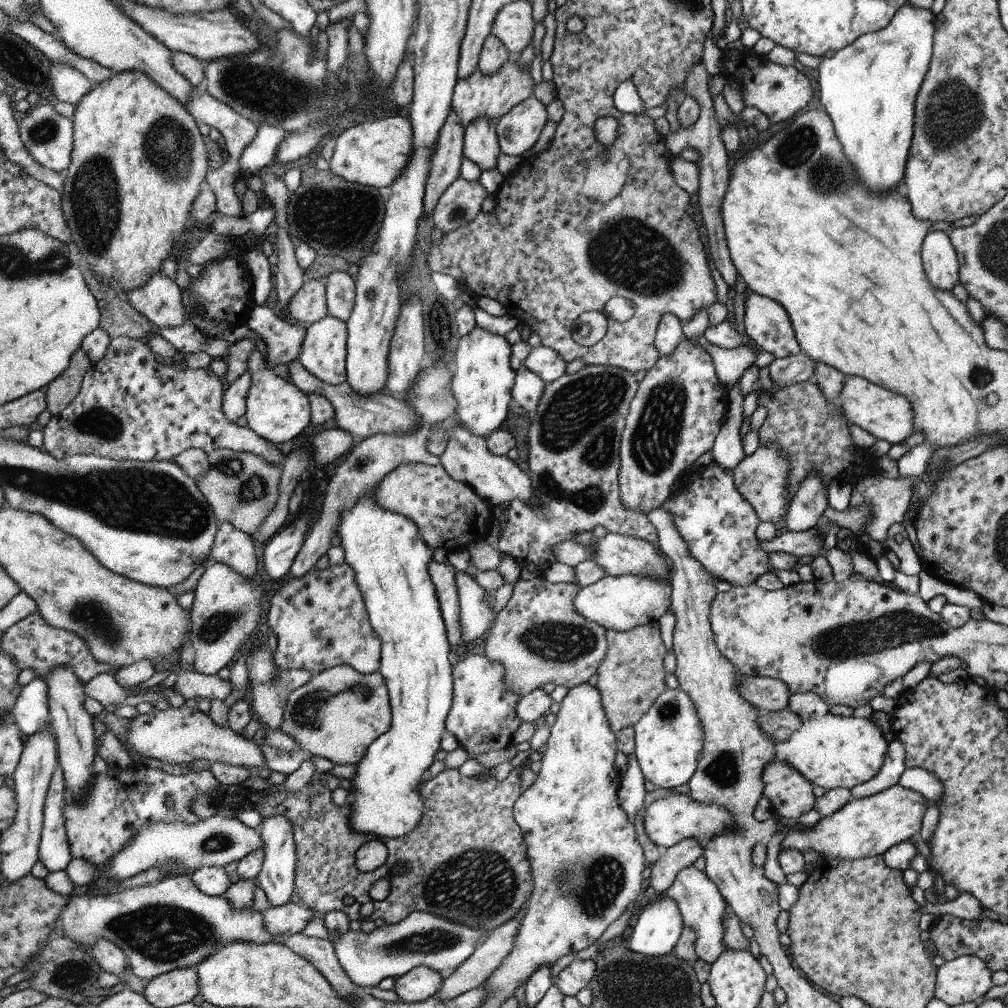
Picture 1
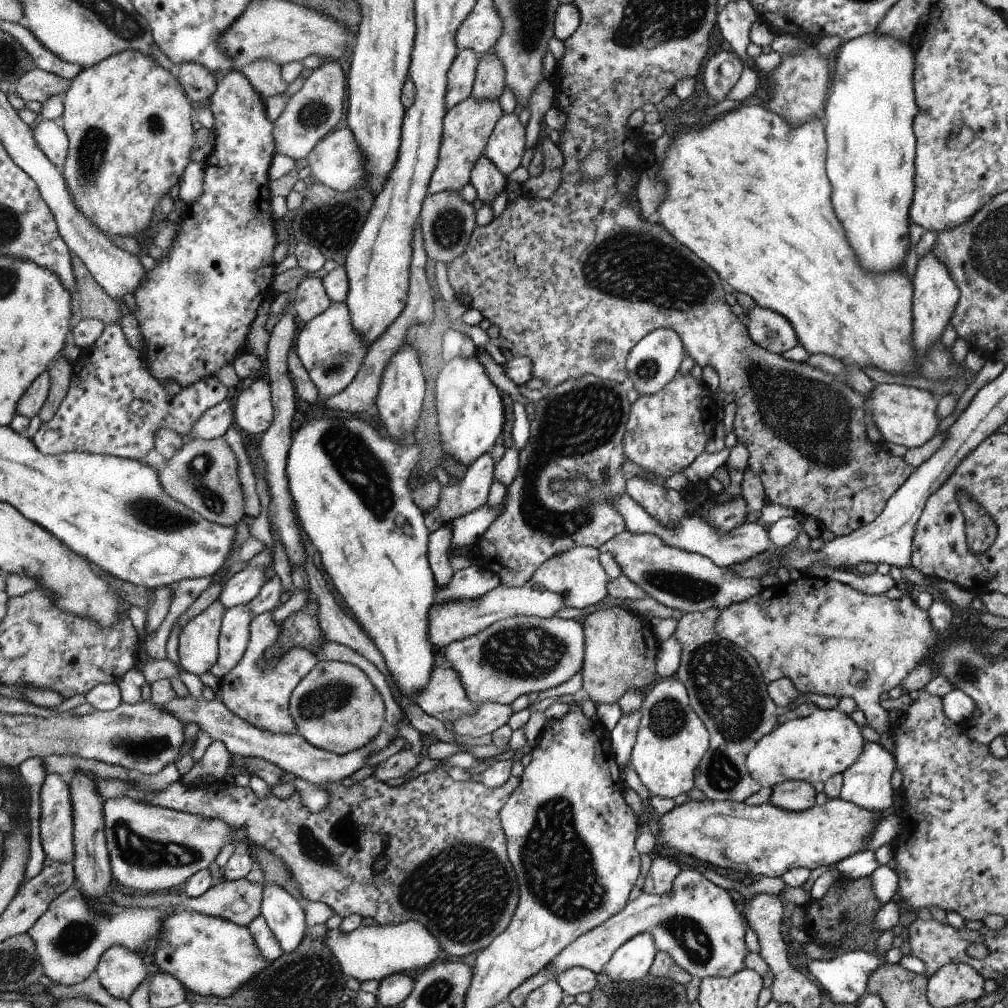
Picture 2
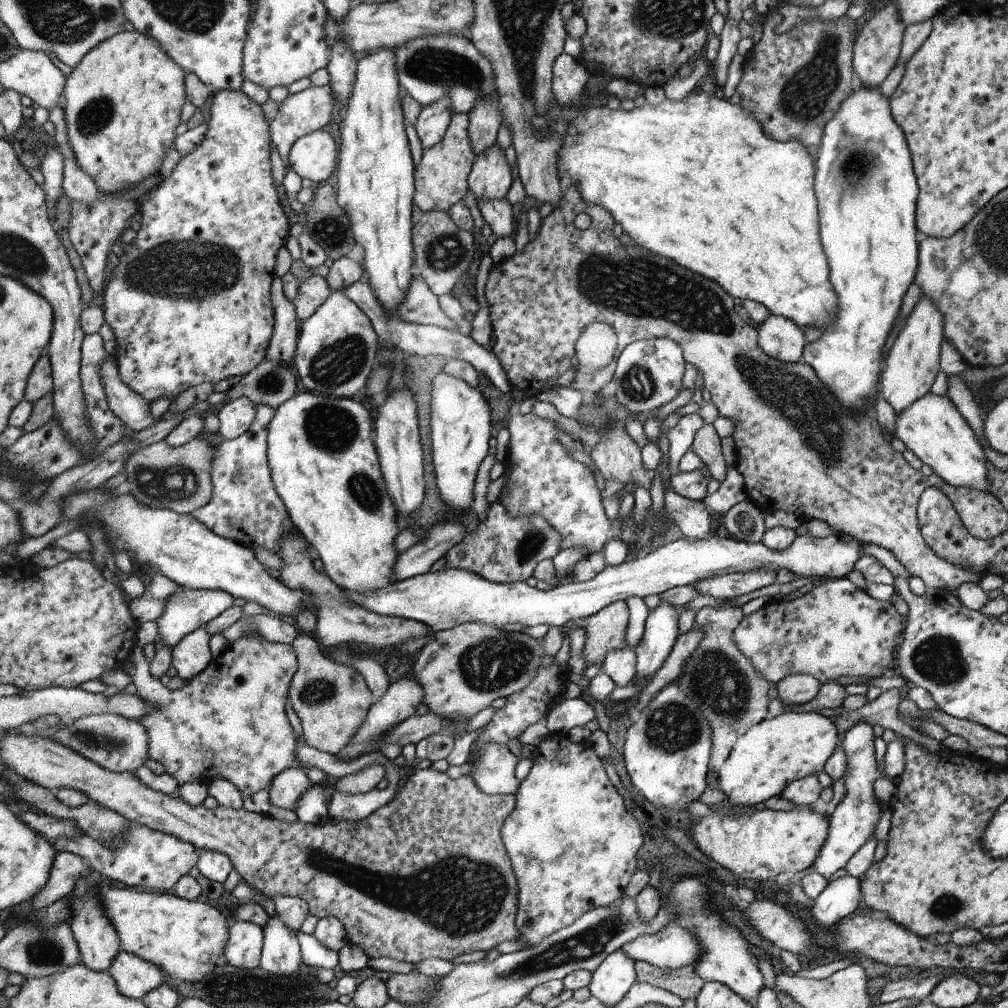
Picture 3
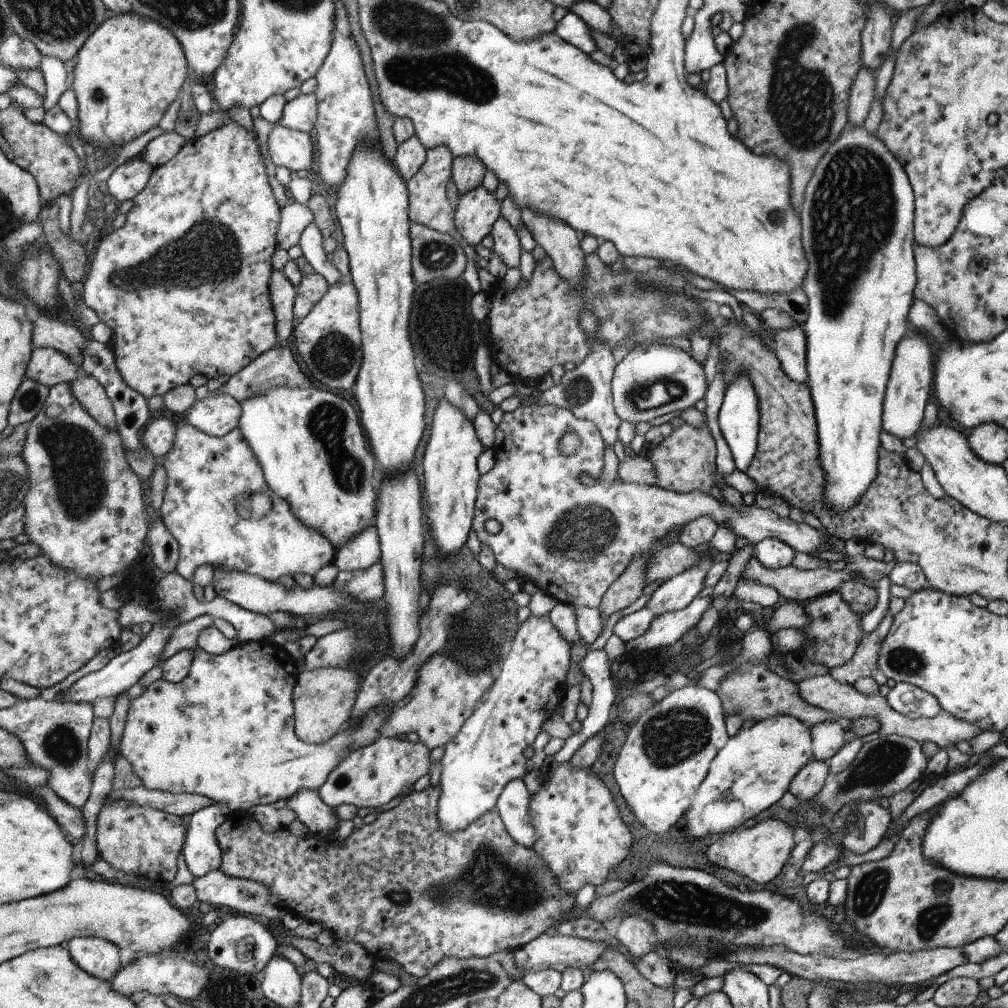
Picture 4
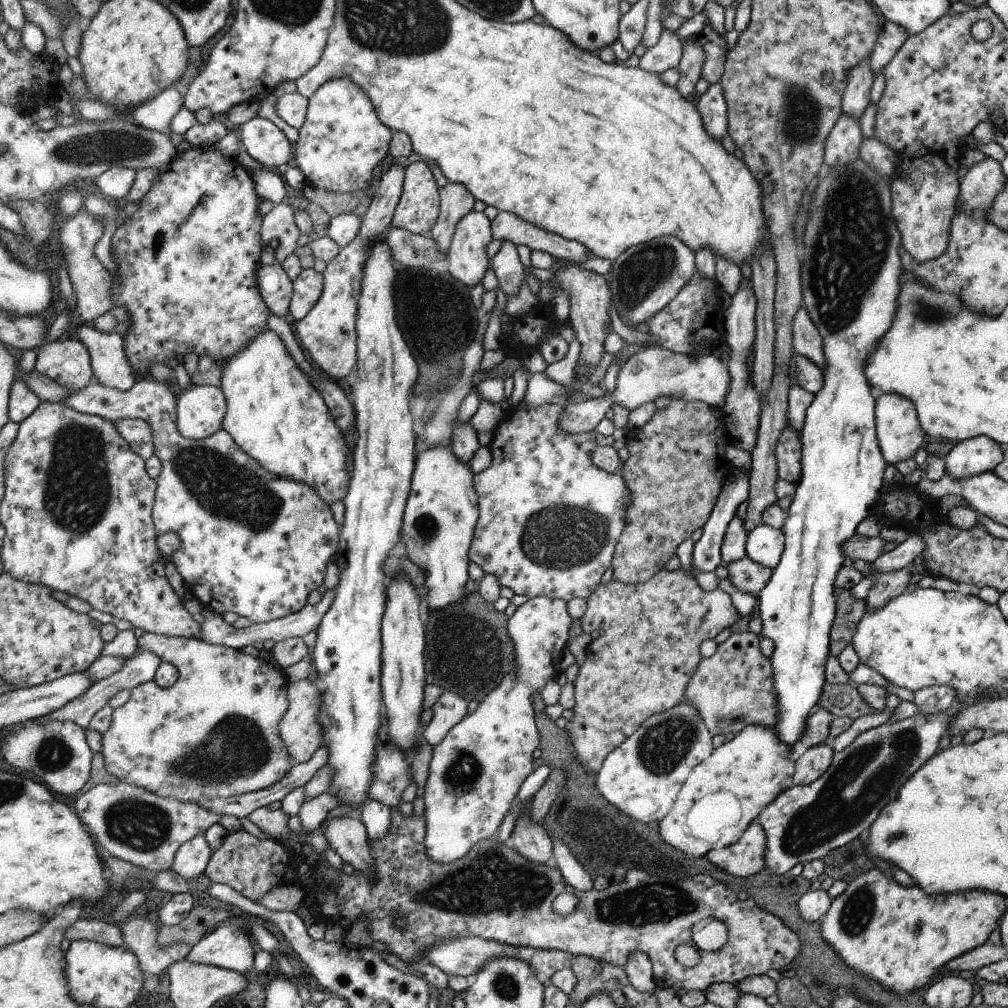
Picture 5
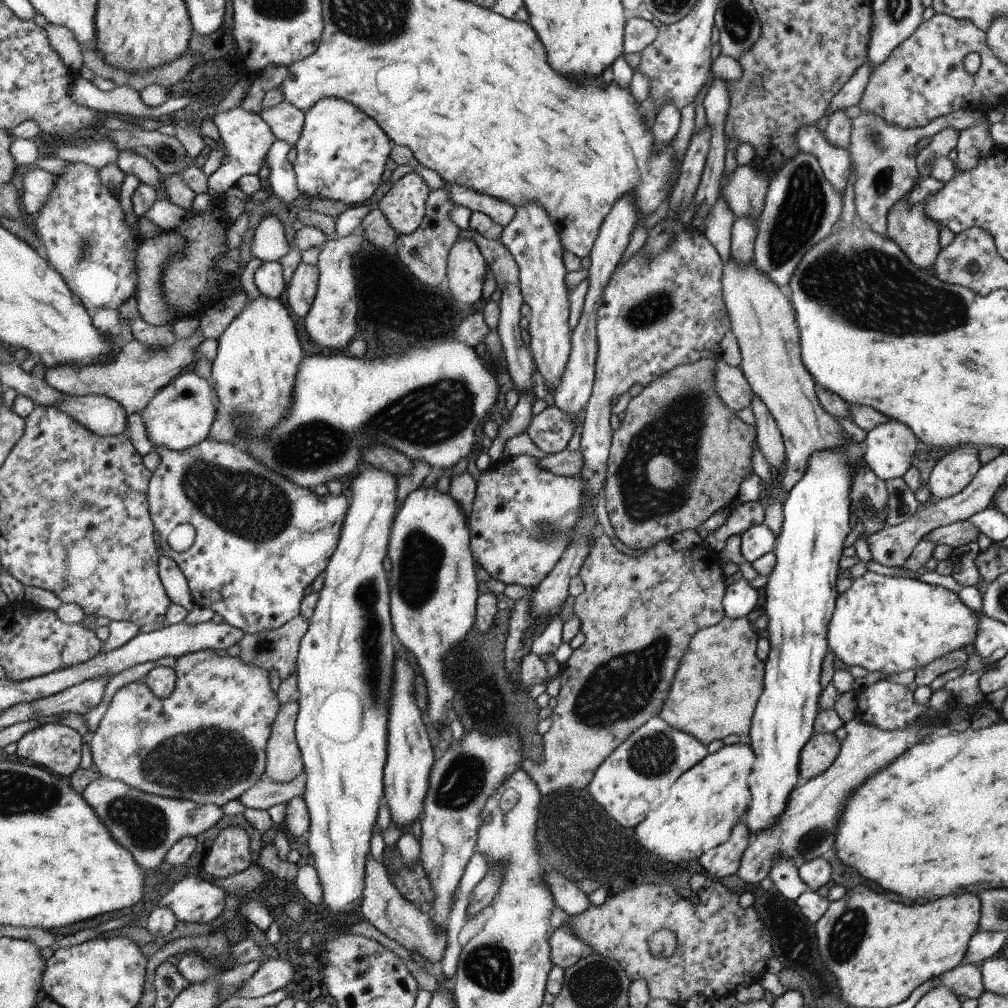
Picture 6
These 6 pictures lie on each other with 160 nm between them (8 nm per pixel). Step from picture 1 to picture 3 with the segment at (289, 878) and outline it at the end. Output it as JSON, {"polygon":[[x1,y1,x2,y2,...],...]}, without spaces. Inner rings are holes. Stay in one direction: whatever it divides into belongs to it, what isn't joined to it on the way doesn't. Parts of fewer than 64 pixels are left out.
{"polygon":[[272,915,263,926,263,947,259,966,280,978,295,975,302,962,298,935,280,915]]}

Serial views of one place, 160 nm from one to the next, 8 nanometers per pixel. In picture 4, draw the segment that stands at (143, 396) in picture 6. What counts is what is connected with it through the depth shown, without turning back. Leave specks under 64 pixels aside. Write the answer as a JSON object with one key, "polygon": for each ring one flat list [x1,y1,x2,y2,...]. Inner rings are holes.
{"polygon":[[35,347,31,362,27,364,26,378,48,388,73,381,79,375,73,361,52,347]]}

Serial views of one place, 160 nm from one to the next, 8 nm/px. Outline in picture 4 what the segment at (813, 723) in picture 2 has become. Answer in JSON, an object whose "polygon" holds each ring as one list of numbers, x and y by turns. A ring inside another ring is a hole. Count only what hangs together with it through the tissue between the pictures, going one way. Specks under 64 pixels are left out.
{"polygon":[[778,715,768,717,767,719,760,719,751,726,741,728,733,737,729,737,723,750,715,756,714,762,711,764,710,772,708,772,708,780,704,780,704,784,700,786,700,792,696,792,696,796,692,798,692,808,688,808,688,812,686,812,690,836,692,836,692,838,702,838,702,836,706,836,706,834,722,834,722,832,727,833,728,831,734,831,735,828,738,829,746,820,750,820,750,818,758,816,760,812,768,810,770,806,774,806,774,804,784,796,784,793,789,790,790,784,794,781,795,776,798,775,800,770,806,767,808,763,812,762,812,760,814,760,814,737,811,735,811,728,804,721,798,720,796,717]]}

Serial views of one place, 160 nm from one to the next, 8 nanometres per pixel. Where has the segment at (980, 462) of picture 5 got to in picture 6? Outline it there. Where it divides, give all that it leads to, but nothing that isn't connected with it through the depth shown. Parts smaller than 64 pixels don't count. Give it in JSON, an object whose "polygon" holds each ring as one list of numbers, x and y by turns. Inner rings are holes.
{"polygon":[[960,446,956,450,950,448,948,452,939,456,939,460,930,474,930,482,927,487,936,499,950,498,964,490,969,482,972,482,979,468,982,468,982,463,978,458,978,448,974,448,974,446,966,446,966,448]]}

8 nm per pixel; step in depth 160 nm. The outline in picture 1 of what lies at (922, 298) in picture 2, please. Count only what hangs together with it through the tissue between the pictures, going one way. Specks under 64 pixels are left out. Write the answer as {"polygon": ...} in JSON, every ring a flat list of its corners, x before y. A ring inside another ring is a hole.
{"polygon":[[930,231,923,240,921,252,930,282,938,288,952,290,959,280,959,260,950,235,944,231]]}

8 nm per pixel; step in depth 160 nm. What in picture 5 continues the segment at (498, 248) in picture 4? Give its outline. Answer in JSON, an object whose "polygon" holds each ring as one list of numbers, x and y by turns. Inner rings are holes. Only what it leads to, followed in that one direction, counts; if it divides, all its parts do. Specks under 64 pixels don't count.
{"polygon":[[502,241,498,252,491,258,499,282,497,289,502,289,507,296,512,295,513,298,518,294,520,283,526,278,516,248,513,242]]}

